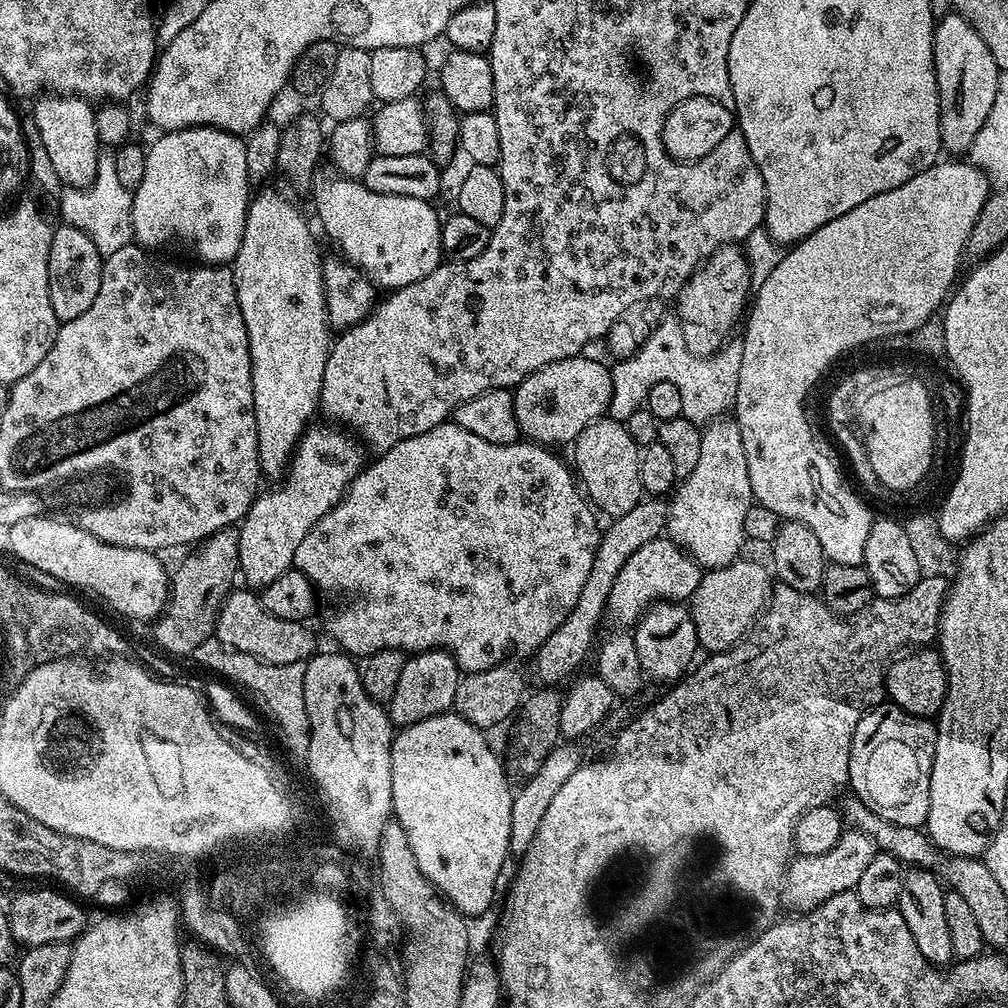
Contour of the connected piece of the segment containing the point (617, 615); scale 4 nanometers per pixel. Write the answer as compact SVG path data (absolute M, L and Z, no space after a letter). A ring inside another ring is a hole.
M657 538L646 542L646 546L634 550L626 566L618 570L618 578L614 578L614 586L610 589L607 619L612 619L616 626L632 626L653 604L691 601L694 590L698 590L701 575L700 565L673 540Z

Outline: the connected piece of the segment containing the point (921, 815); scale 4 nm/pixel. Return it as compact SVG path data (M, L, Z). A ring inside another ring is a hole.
M881 702L869 708L854 730L848 761L848 783L856 797L875 810L882 818L900 828L920 828L928 819L930 810L930 774L934 766L936 725L931 719L915 716L897 704Z

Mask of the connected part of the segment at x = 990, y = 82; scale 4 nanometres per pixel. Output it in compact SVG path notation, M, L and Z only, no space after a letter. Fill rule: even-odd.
M949 14L936 20L934 30L934 66L940 91L940 143L948 154L964 154L971 148L982 122L998 98L1000 67L990 54L990 46L982 42L982 34L959 14Z

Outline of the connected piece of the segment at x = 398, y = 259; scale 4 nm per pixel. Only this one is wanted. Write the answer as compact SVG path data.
M324 176L313 179L310 196L316 199L316 216L324 227L324 232L337 244L339 255L349 264L360 269L373 284L384 290L395 290L426 278L442 263L440 246L440 225L442 216L432 209L433 205L422 198L402 198L374 194L363 182L356 178L335 178Z

